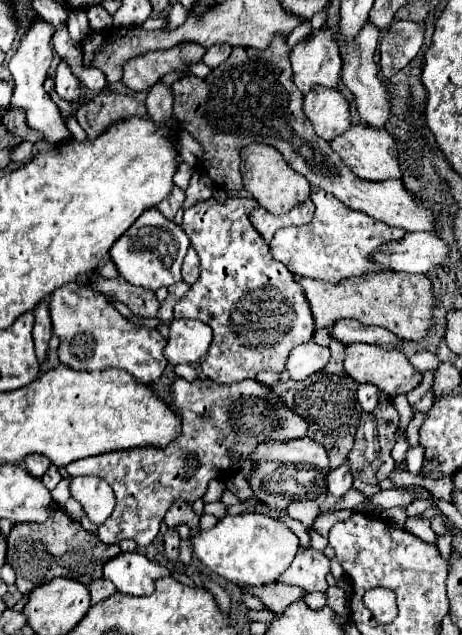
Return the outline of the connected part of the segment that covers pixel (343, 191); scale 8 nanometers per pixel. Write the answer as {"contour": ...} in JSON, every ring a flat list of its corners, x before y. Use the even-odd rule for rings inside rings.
{"contour":[[275,36,273,44,265,50,233,48,231,56,213,68,207,78,187,74,173,84,173,114,181,120,181,124,185,124,185,130,201,142,205,152,201,170,207,172,219,188,243,190,239,152,247,144,263,142,277,146,295,172,303,174,313,186,333,192,349,208,407,232,433,232,435,226,431,212,417,198,413,198,413,194,409,194,401,180,361,180,343,164,329,142,317,138,301,108,303,94,293,84,289,52,287,42,281,40,281,36]]}

